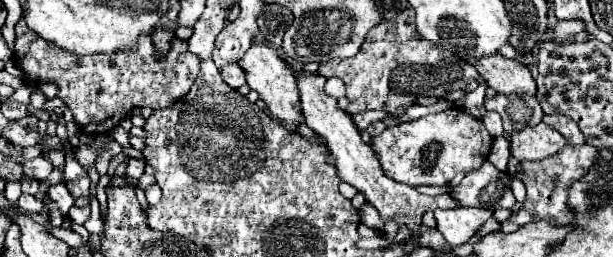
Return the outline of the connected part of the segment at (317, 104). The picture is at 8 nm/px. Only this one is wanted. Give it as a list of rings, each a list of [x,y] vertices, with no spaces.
[[[300,71],[298,73],[298,89],[300,89],[300,101],[302,101],[302,113],[304,113],[304,119],[306,119],[306,125],[320,133],[326,143],[328,143],[328,149],[334,157],[334,167],[338,171],[338,177],[342,177],[342,181],[350,183],[358,193],[364,195],[364,199],[374,205],[380,213],[382,219],[392,219],[396,221],[400,227],[408,227],[410,229],[410,237],[414,241],[420,239],[420,225],[422,225],[422,215],[430,209],[438,209],[438,207],[456,207],[458,203],[448,195],[440,195],[440,197],[426,197],[426,195],[420,195],[414,187],[410,185],[402,185],[402,183],[396,183],[396,181],[390,181],[384,173],[382,173],[382,167],[378,163],[378,159],[374,157],[374,151],[370,145],[366,145],[360,137],[360,131],[354,127],[352,123],[352,117],[346,113],[346,111],[340,111],[336,107],[336,99],[334,97],[328,97],[324,93],[324,83],[326,79],[324,77],[318,77],[316,73],[306,73],[306,71]]]

